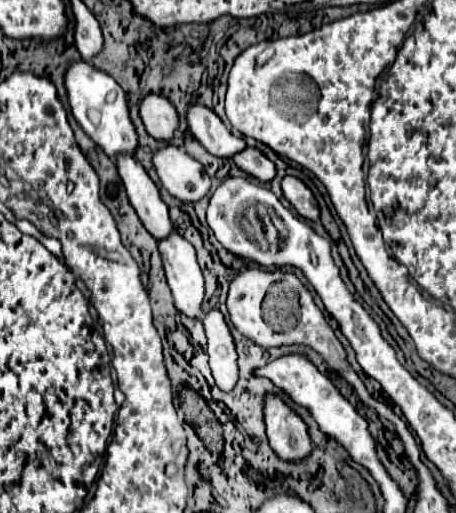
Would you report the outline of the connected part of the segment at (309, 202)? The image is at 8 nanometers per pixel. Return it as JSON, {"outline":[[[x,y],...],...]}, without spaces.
{"outline":[[[286,175],[282,179],[282,193],[284,197],[290,201],[290,205],[304,217],[304,219],[318,219],[318,203],[312,195],[312,191],[298,179],[292,175]]]}

